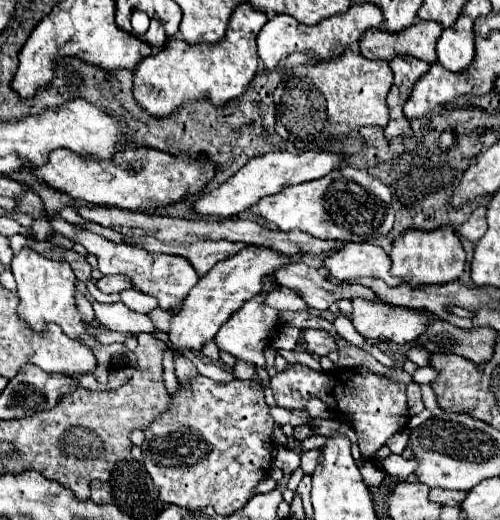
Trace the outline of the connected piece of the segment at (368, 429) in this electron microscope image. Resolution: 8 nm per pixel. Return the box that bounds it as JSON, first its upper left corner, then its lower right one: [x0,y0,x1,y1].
[270,364,408,462]

